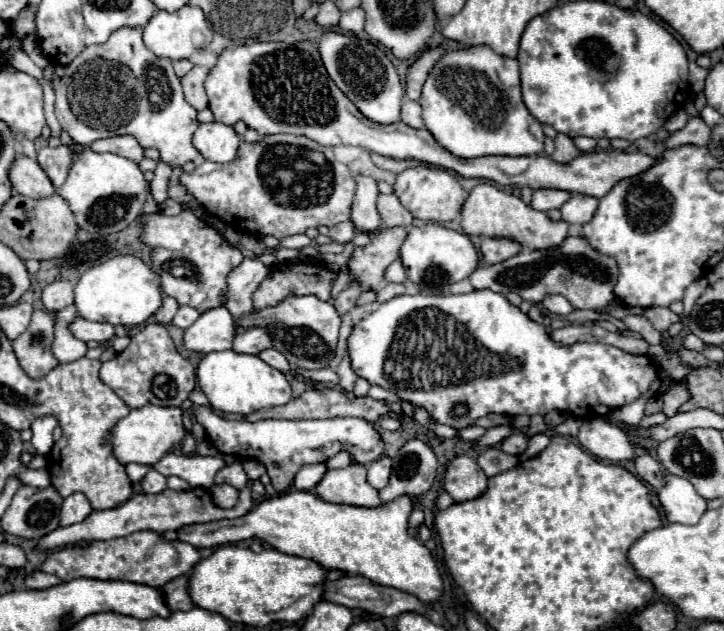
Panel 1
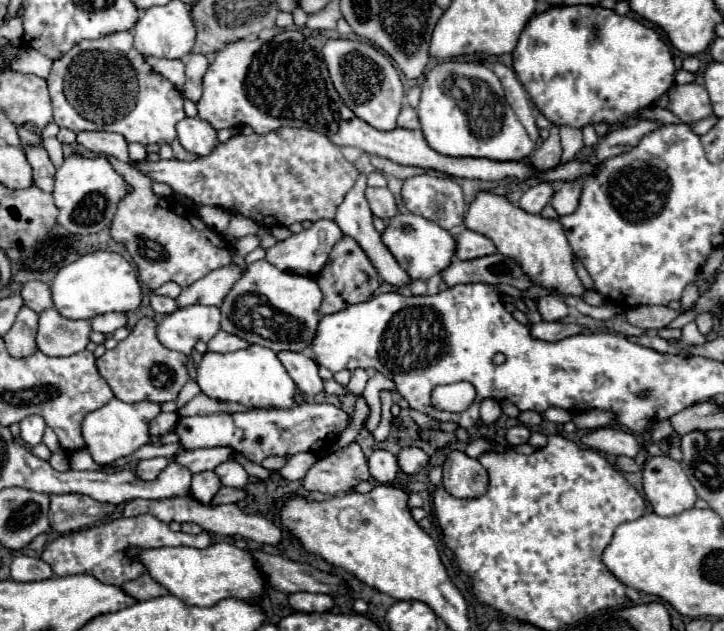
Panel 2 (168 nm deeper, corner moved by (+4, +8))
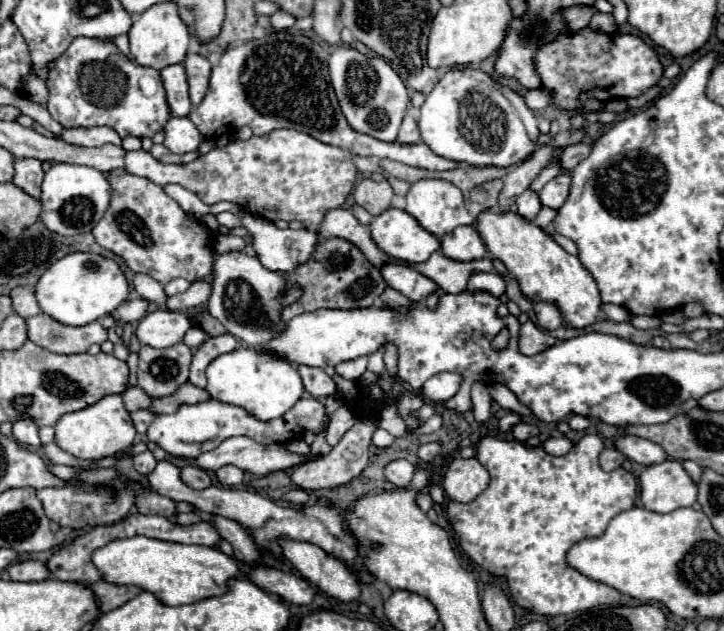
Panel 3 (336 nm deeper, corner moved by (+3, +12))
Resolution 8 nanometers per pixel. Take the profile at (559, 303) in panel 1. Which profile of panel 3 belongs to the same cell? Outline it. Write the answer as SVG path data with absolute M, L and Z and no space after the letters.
M535 302L533 310L535 310L535 316L537 316L539 328L545 330L545 332L551 332L551 330L555 330L563 324L563 316L561 316L559 308L551 302Z

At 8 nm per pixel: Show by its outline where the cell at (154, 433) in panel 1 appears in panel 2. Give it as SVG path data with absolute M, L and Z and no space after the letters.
M112 398L100 410L90 412L82 422L82 436L86 440L88 452L98 464L110 464L118 458L134 454L140 446L150 442L150 420L154 420L160 412L160 404L150 400L126 404L118 398Z

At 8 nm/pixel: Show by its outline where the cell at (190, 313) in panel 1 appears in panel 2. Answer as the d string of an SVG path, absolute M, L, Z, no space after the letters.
M150 292L150 304L152 304L154 312L158 312L158 314L172 314L178 310L176 300L172 300L168 296L156 296L154 292Z

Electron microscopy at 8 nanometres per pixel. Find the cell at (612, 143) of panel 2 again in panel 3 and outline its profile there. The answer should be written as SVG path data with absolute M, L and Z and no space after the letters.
M587 142L573 144L573 146L565 148L565 150L559 154L557 162L559 162L559 166L561 166L563 170L573 170L583 158L587 158L589 150L591 150L591 144L587 144Z

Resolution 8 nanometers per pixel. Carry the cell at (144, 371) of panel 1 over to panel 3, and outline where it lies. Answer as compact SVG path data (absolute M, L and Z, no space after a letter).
M175 344L163 350L141 346L137 384L151 398L173 394L189 378L191 356L191 348L185 344Z

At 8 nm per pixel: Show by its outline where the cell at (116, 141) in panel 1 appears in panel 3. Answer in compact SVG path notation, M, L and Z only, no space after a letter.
M101 126L101 128L71 128L65 130L61 134L51 134L57 136L61 140L65 140L67 144L73 146L87 146L87 148L95 148L95 146L103 146L103 144L115 144L121 146L121 138L113 128Z

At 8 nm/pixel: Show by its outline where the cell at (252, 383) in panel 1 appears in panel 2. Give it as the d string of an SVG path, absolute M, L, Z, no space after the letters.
M252 344L236 352L206 352L198 364L198 386L200 390L216 400L240 402L256 408L292 408L296 384L276 358L270 348Z

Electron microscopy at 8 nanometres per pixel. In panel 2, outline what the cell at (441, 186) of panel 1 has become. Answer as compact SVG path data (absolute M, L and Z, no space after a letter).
M420 174L404 180L402 202L412 214L434 220L446 230L460 224L466 212L462 188L450 176Z

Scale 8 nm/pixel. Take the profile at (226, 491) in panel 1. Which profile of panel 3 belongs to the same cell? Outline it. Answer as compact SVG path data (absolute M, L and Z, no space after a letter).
M191 464L181 468L181 482L187 484L189 488L195 488L195 490L203 490L203 488L211 486L209 474L203 468L197 468L197 466L191 466Z

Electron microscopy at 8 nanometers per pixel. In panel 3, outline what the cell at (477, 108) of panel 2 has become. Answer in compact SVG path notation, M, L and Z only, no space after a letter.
M465 68L449 70L441 78L441 82L431 90L425 104L421 106L419 132L421 132L423 142L431 148L433 154L443 156L447 160L455 160L455 162L465 162L471 166L503 166L503 168L507 168L507 166L515 166L515 164L523 162L535 150L535 144L529 140L521 118L517 116L511 102L503 96L497 82L491 82L491 84L475 82L473 78L467 76Z

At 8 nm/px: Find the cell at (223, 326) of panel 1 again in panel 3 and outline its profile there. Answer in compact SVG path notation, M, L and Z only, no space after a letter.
M165 308L149 312L143 320L137 324L137 340L141 346L151 348L169 348L183 340L185 332L195 326L193 318L183 312L171 312Z

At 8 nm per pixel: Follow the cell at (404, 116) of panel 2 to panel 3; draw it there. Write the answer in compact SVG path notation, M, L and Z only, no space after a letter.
M405 116L403 124L401 124L401 130L399 130L399 138L397 138L399 144L419 144L421 142L421 136L419 136L419 128L417 128L417 122L413 116Z

